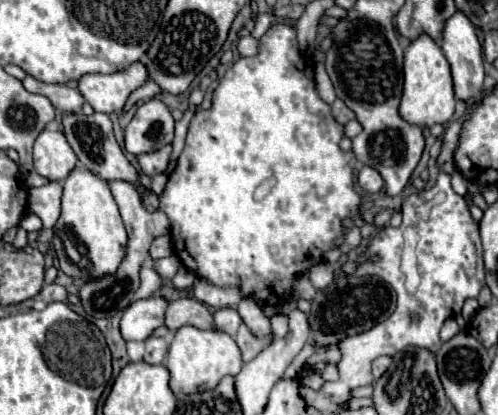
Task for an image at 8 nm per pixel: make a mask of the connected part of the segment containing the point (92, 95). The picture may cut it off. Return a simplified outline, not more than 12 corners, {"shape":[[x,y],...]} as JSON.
{"shape":[[146,68],[84,74],[78,90],[96,112],[120,112]]}

